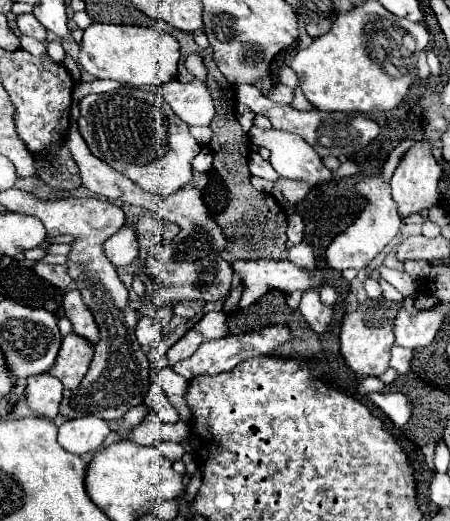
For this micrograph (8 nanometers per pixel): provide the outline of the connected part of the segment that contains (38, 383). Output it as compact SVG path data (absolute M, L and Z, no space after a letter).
M47 372L30 377L26 387L28 407L46 419L54 419L62 401L62 389L61 381Z

